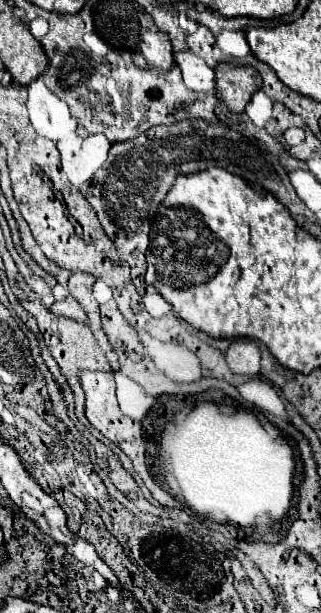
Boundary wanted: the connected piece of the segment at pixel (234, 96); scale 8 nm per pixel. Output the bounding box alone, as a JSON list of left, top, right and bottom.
[215,64,263,114]

